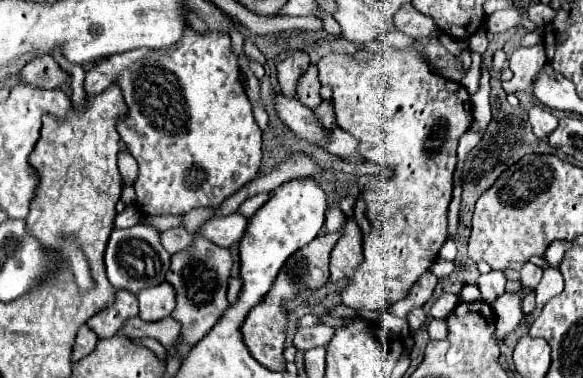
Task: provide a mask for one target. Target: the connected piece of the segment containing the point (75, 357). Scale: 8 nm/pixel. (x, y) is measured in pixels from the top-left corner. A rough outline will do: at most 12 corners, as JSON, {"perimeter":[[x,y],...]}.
{"perimeter":[[83,325],[77,333],[71,361],[87,357],[97,335]]}

